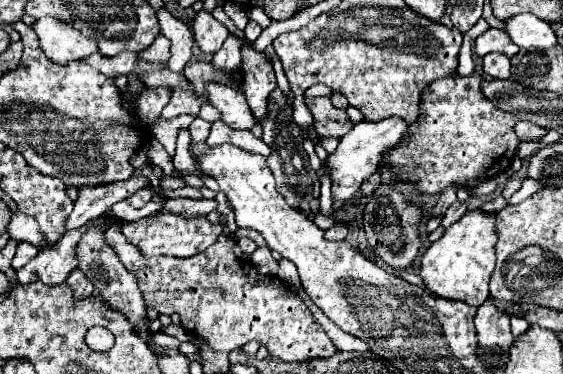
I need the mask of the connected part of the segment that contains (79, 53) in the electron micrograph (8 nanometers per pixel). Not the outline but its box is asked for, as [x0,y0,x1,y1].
[32,16,98,64]

